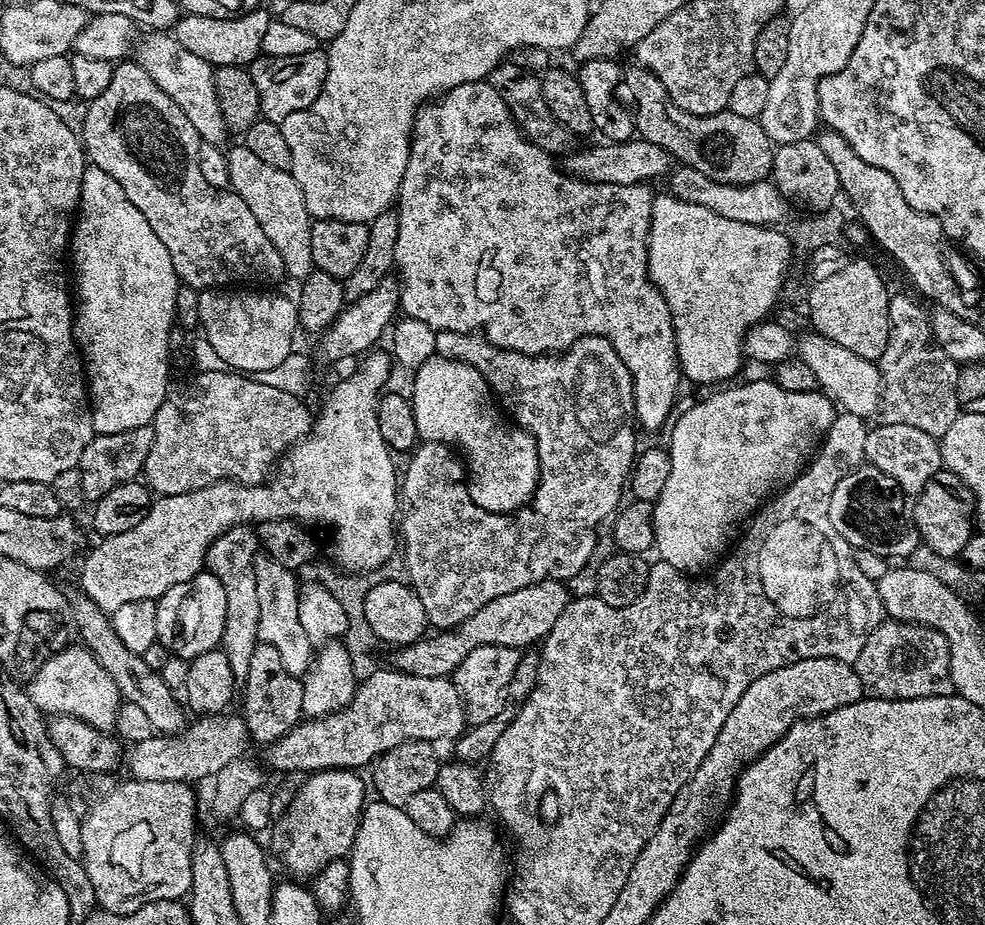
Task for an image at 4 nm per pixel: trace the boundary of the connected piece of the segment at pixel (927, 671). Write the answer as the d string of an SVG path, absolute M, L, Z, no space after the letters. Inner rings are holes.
M886 618L866 638L862 654L854 665L869 697L878 700L913 700L931 696L951 696L956 687L950 678L950 650L937 628L913 624L911 620Z

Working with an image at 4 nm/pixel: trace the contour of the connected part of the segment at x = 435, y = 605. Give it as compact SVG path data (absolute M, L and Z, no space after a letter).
M437 332L436 352L442 356L461 360L474 366L482 373L486 382L492 387L497 401L509 413L512 411L511 415L514 417L515 423L519 427L525 428L534 438L534 442L538 446L538 466L540 467L540 485L525 507L516 512L487 512L468 499L465 465L462 463L461 457L449 445L424 442L407 457L407 460L409 459L408 469L405 472L403 469L402 483L398 488L398 496L402 501L402 515L398 520L398 532L402 537L404 564L408 567L406 580L418 594L418 598L422 600L429 625L436 630L447 630L459 628L463 620L470 618L478 610L482 610L482 606L486 606L486 602L494 602L494 598L502 598L502 594L514 594L514 590L522 590L526 586L537 584L543 580L568 582L571 581L571 576L578 575L587 566L588 559L596 552L596 527L604 519L607 521L621 507L620 495L626 492L626 485L632 475L632 466L638 455L638 447L636 448L638 421L634 406L634 382L630 378L630 370L626 370L622 358L618 358L618 350L614 350L612 343L601 336L583 336L581 340L575 340L570 347L559 354L524 356L521 352L508 352L504 348L498 347L497 344L491 344L484 335L475 332Z

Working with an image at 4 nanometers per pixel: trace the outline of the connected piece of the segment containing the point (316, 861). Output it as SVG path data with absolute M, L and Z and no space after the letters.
M347 768L311 773L293 794L288 809L275 817L270 828L271 851L274 856L276 851L277 858L297 876L293 876L297 881L311 881L327 864L351 853L366 803L364 784L356 776Z

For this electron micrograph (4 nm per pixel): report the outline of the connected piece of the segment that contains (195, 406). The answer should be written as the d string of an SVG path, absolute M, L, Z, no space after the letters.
M235 370L227 372L205 372L193 371L193 376L189 380L180 380L169 383L168 393L162 402L162 406L156 412L156 417L152 420L152 429L154 430L154 446L150 446L150 454L144 463L142 473L143 483L147 484L149 489L157 497L173 496L174 494L186 494L194 490L202 490L206 486L216 484L219 480L234 480L238 484L263 484L267 481L274 465L280 457L299 442L302 437L307 436L312 430L313 413L308 413L308 408L303 403L301 397L286 393L284 390L278 390L275 386L268 386L265 383L256 382L251 375L241 374Z

